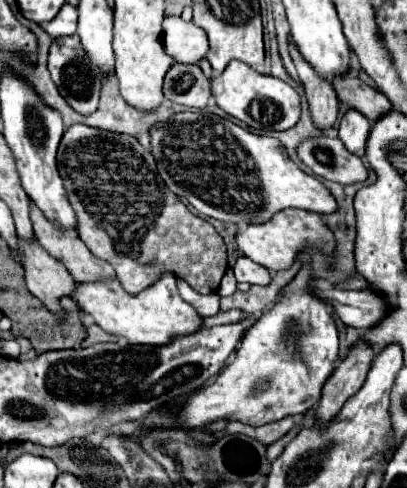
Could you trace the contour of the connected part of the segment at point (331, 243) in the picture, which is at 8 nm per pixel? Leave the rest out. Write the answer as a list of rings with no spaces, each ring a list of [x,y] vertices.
[[[287,208],[285,212],[277,212],[277,216],[273,216],[273,220],[267,220],[265,224],[249,224],[245,230],[237,230],[235,242],[241,254],[249,256],[253,262],[265,266],[271,272],[289,268],[297,252],[305,248],[305,244],[315,244],[325,254],[331,254],[335,248],[335,238],[331,230],[325,226],[323,216],[297,208]]]

